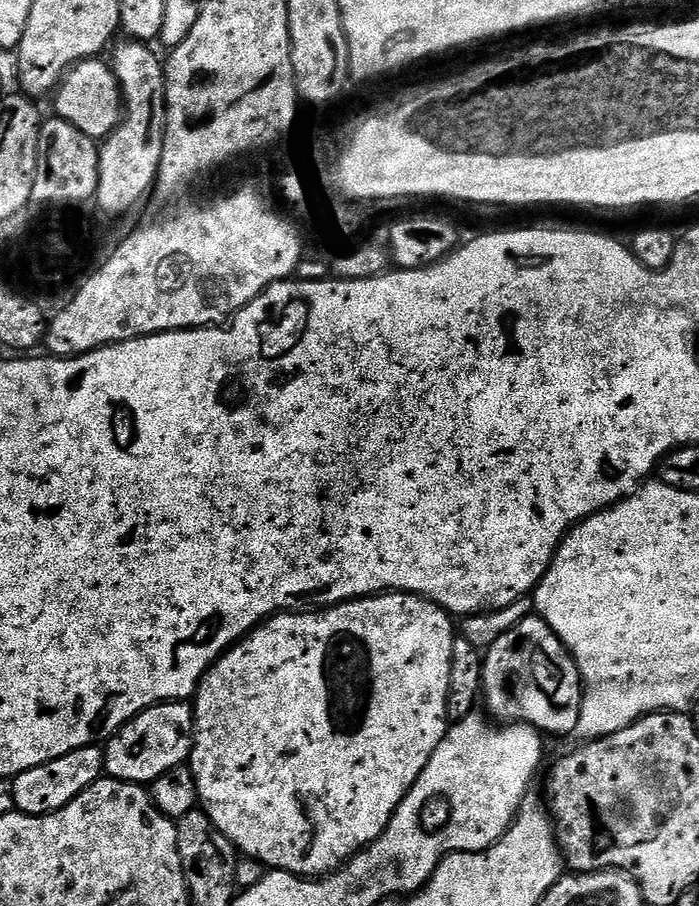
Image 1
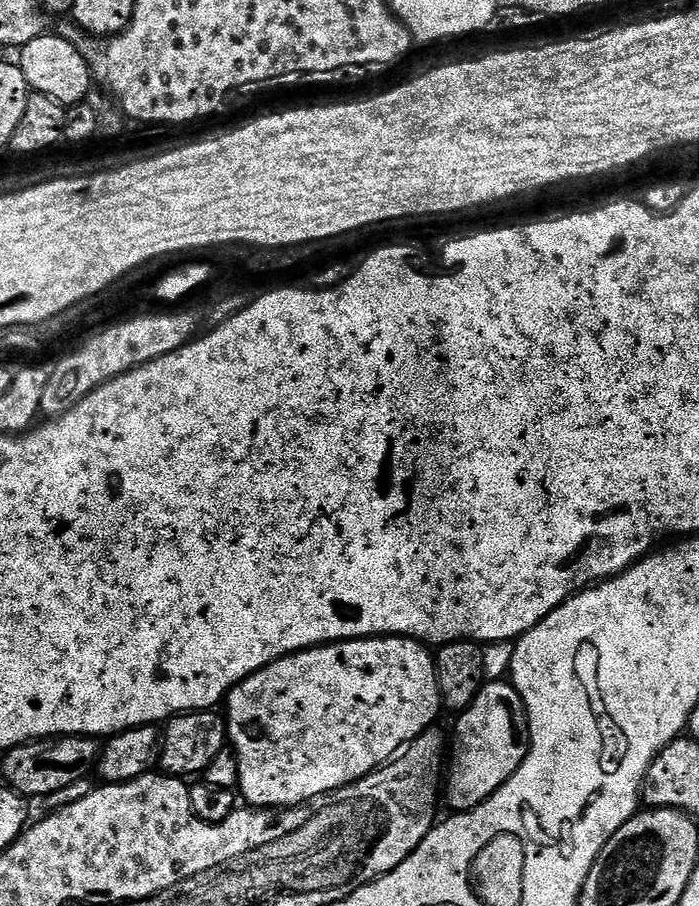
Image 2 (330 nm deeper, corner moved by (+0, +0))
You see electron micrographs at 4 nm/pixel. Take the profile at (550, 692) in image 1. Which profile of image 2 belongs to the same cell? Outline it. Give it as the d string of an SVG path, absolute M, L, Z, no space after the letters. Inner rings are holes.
M494 680L485 683L469 708L459 713L456 720L456 737L450 740L450 759L446 764L446 792L453 813L469 812L491 798L514 775L528 753L528 716L516 687L511 682Z

